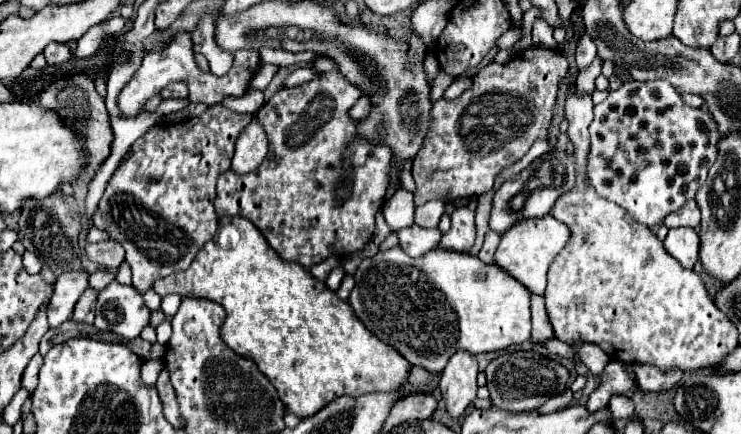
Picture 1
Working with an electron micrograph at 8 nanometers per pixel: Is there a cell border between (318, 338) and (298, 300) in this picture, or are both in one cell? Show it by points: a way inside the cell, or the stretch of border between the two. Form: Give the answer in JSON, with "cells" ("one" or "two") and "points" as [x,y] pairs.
{"cells":"one","points":[[316,326]]}

